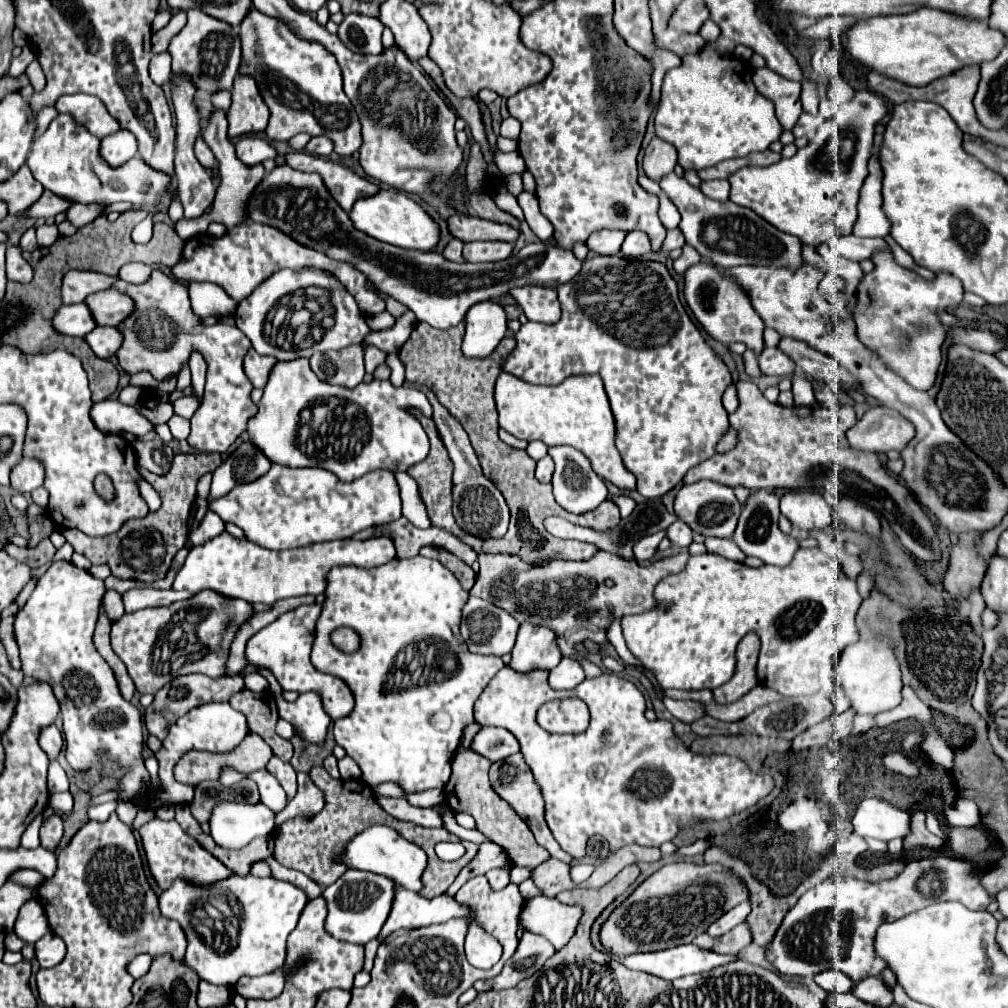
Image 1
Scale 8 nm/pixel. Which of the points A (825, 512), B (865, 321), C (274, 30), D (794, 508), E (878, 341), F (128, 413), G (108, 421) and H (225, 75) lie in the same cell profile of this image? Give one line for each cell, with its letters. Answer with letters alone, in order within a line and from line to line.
A D
B E
C
F G
H

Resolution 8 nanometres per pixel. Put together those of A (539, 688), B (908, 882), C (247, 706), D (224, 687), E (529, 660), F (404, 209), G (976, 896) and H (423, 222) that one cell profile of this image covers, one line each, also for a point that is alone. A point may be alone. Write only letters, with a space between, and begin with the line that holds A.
A
B G
C
D
E
F H

